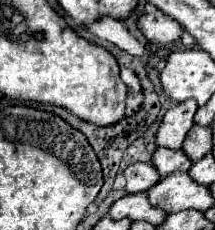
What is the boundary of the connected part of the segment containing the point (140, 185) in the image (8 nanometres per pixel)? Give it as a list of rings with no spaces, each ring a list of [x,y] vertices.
[[[135,163],[123,171],[127,179],[127,193],[143,193],[153,187],[161,177],[149,163]]]

